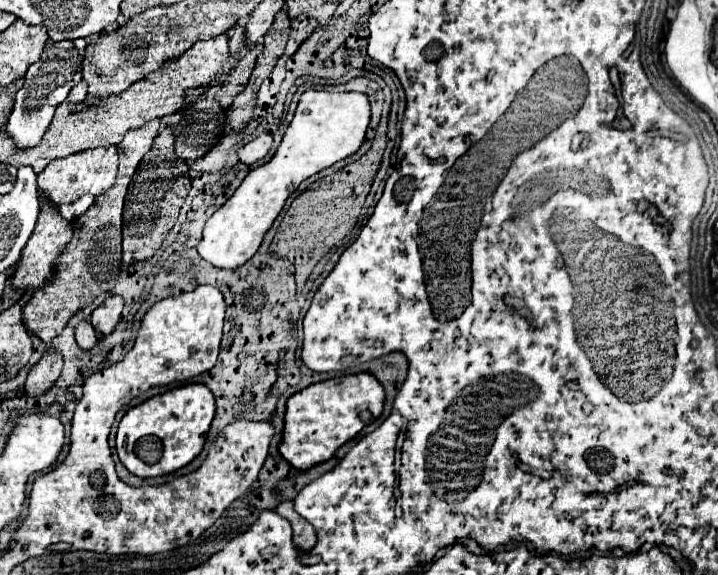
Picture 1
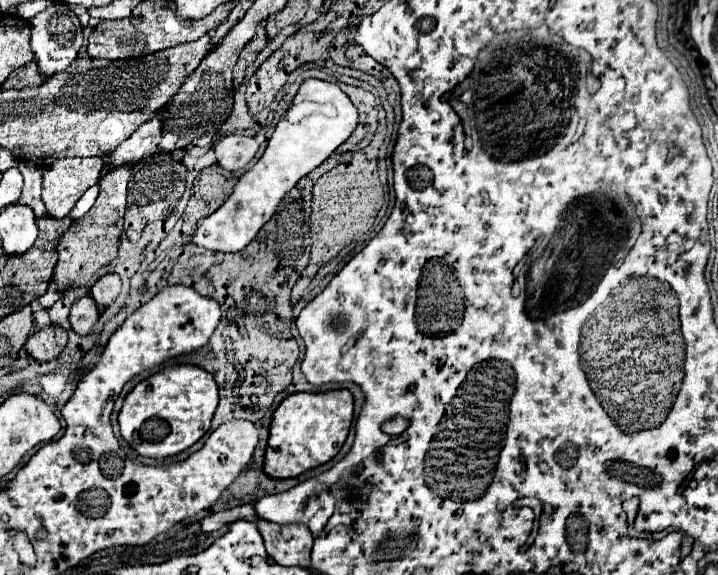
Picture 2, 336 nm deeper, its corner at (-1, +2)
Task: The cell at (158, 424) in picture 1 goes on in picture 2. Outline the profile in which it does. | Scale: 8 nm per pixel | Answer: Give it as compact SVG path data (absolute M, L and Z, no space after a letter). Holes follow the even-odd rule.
M171 365L137 383L125 397L119 427L123 439L143 457L165 459L197 443L211 427L217 409L217 385L211 373L197 365Z

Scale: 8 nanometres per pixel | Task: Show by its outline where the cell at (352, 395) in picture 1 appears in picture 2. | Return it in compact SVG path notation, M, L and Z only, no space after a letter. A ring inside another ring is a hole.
M347 389L327 393L293 393L273 413L263 471L271 479L289 479L333 459L353 421L353 395Z

